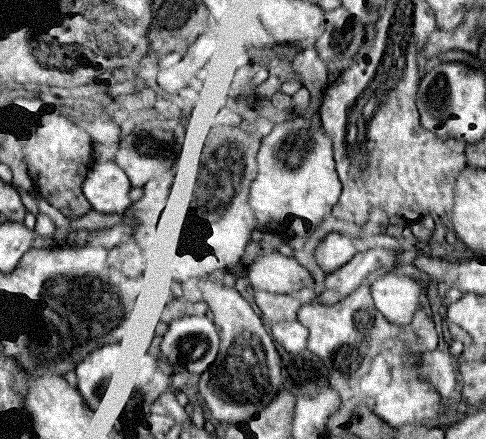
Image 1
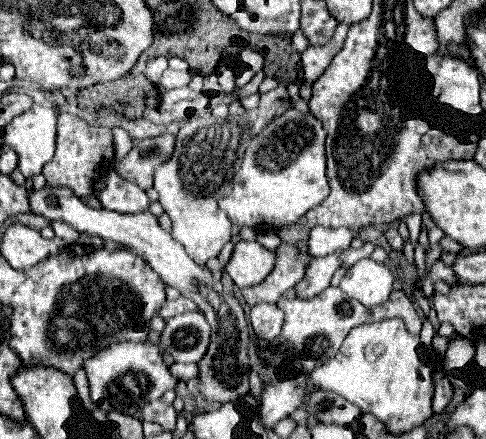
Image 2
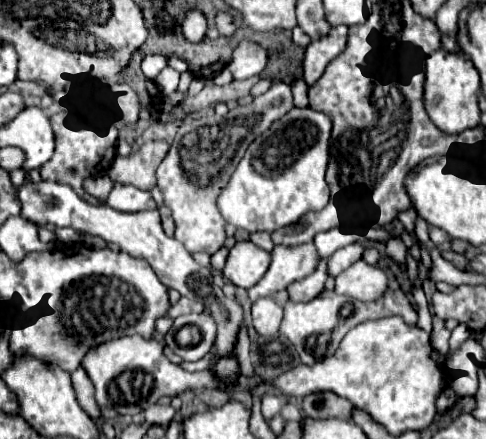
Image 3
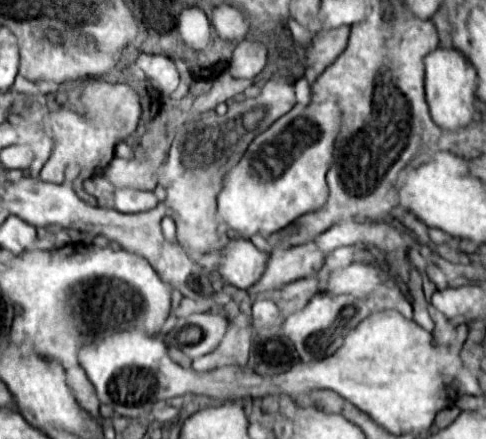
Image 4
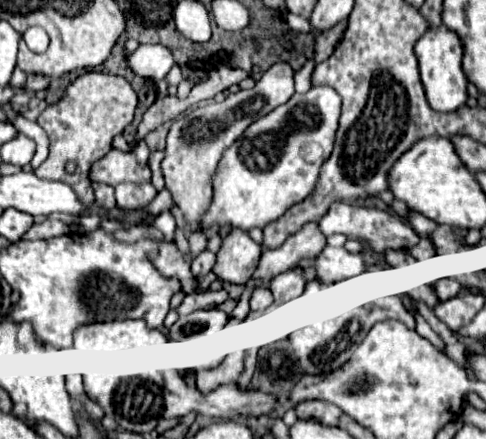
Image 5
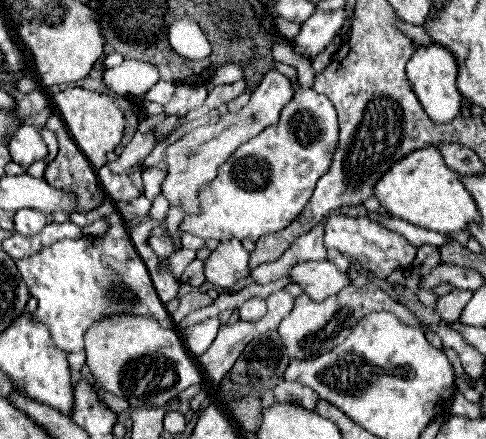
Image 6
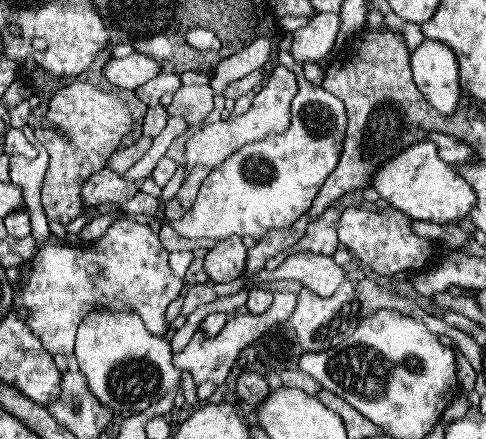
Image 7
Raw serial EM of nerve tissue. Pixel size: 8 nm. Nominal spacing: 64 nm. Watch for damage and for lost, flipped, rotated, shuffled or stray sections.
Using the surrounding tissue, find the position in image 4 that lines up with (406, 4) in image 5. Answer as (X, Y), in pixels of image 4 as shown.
(410, 19)

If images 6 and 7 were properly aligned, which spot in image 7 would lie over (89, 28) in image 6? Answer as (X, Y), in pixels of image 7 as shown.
(104, 19)

